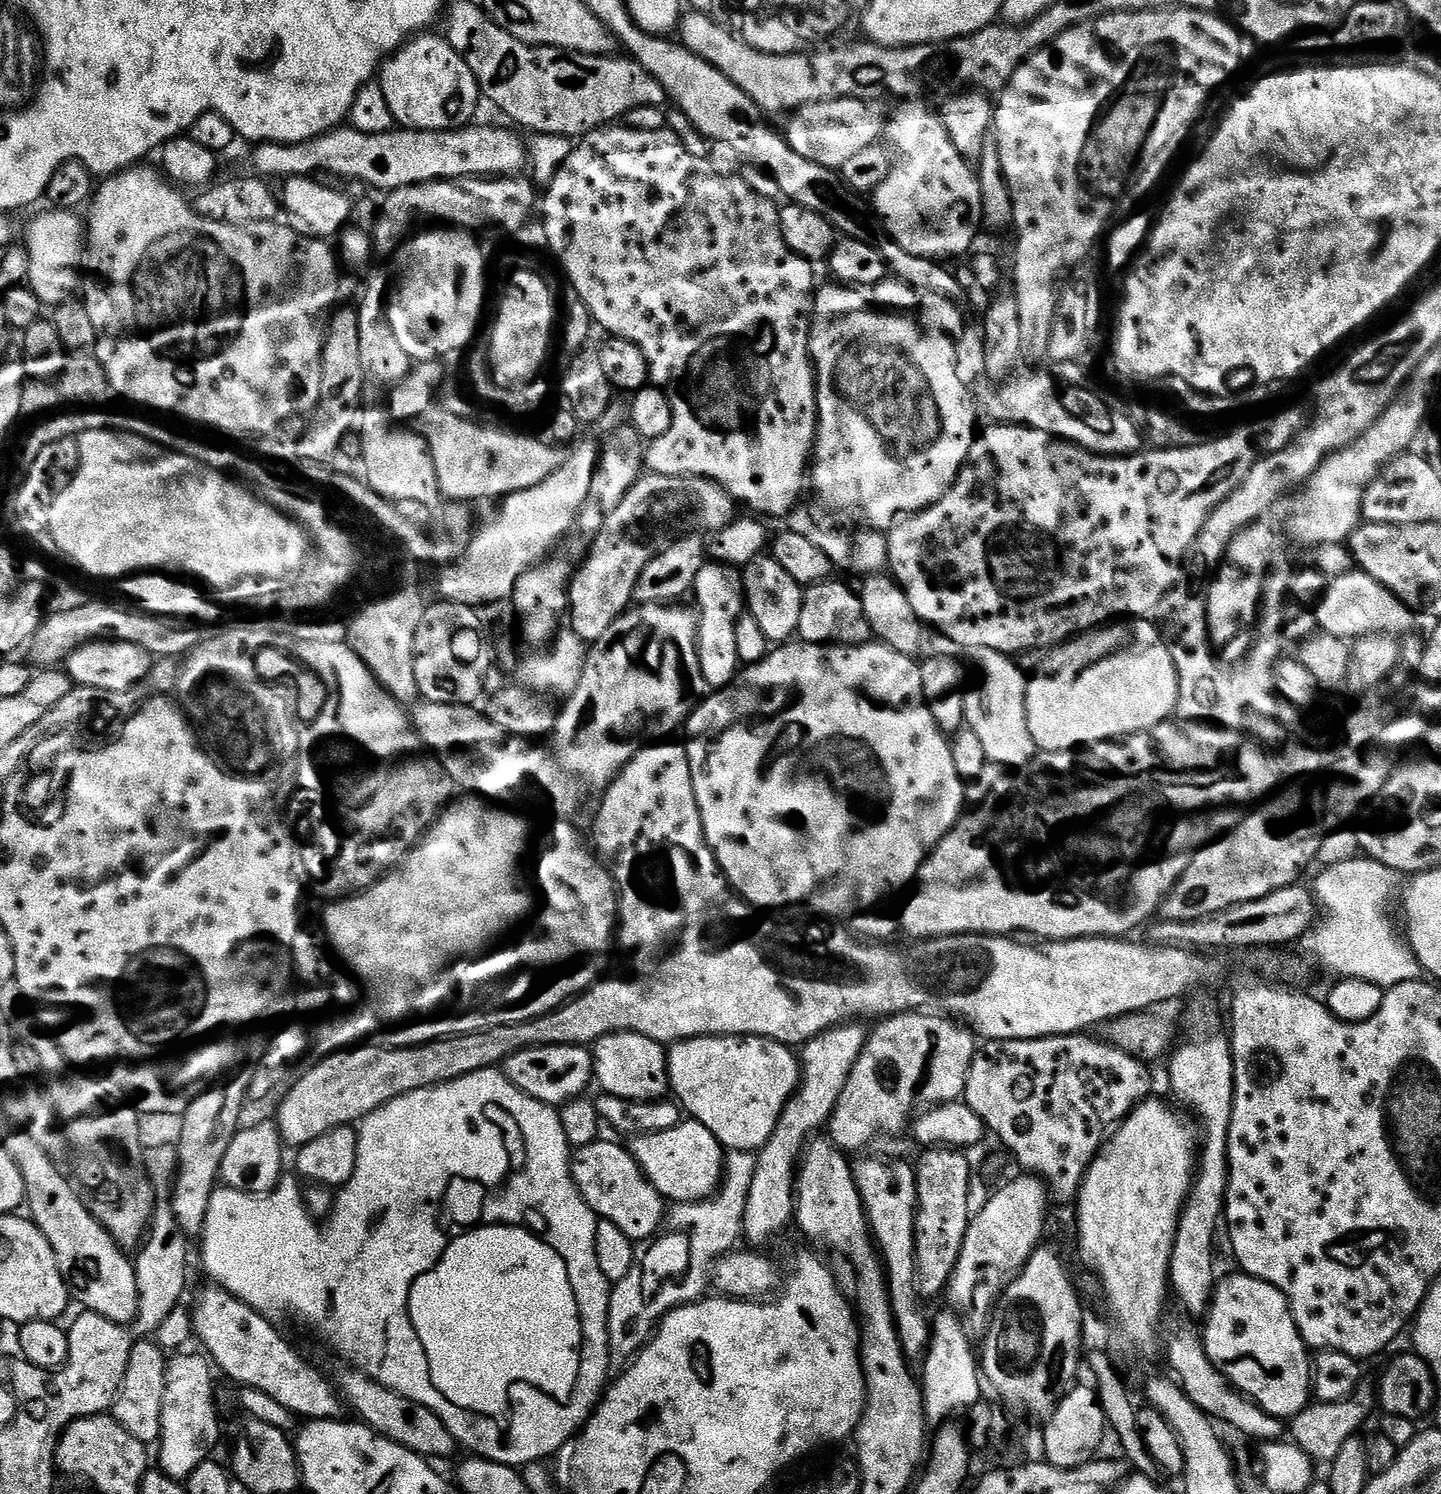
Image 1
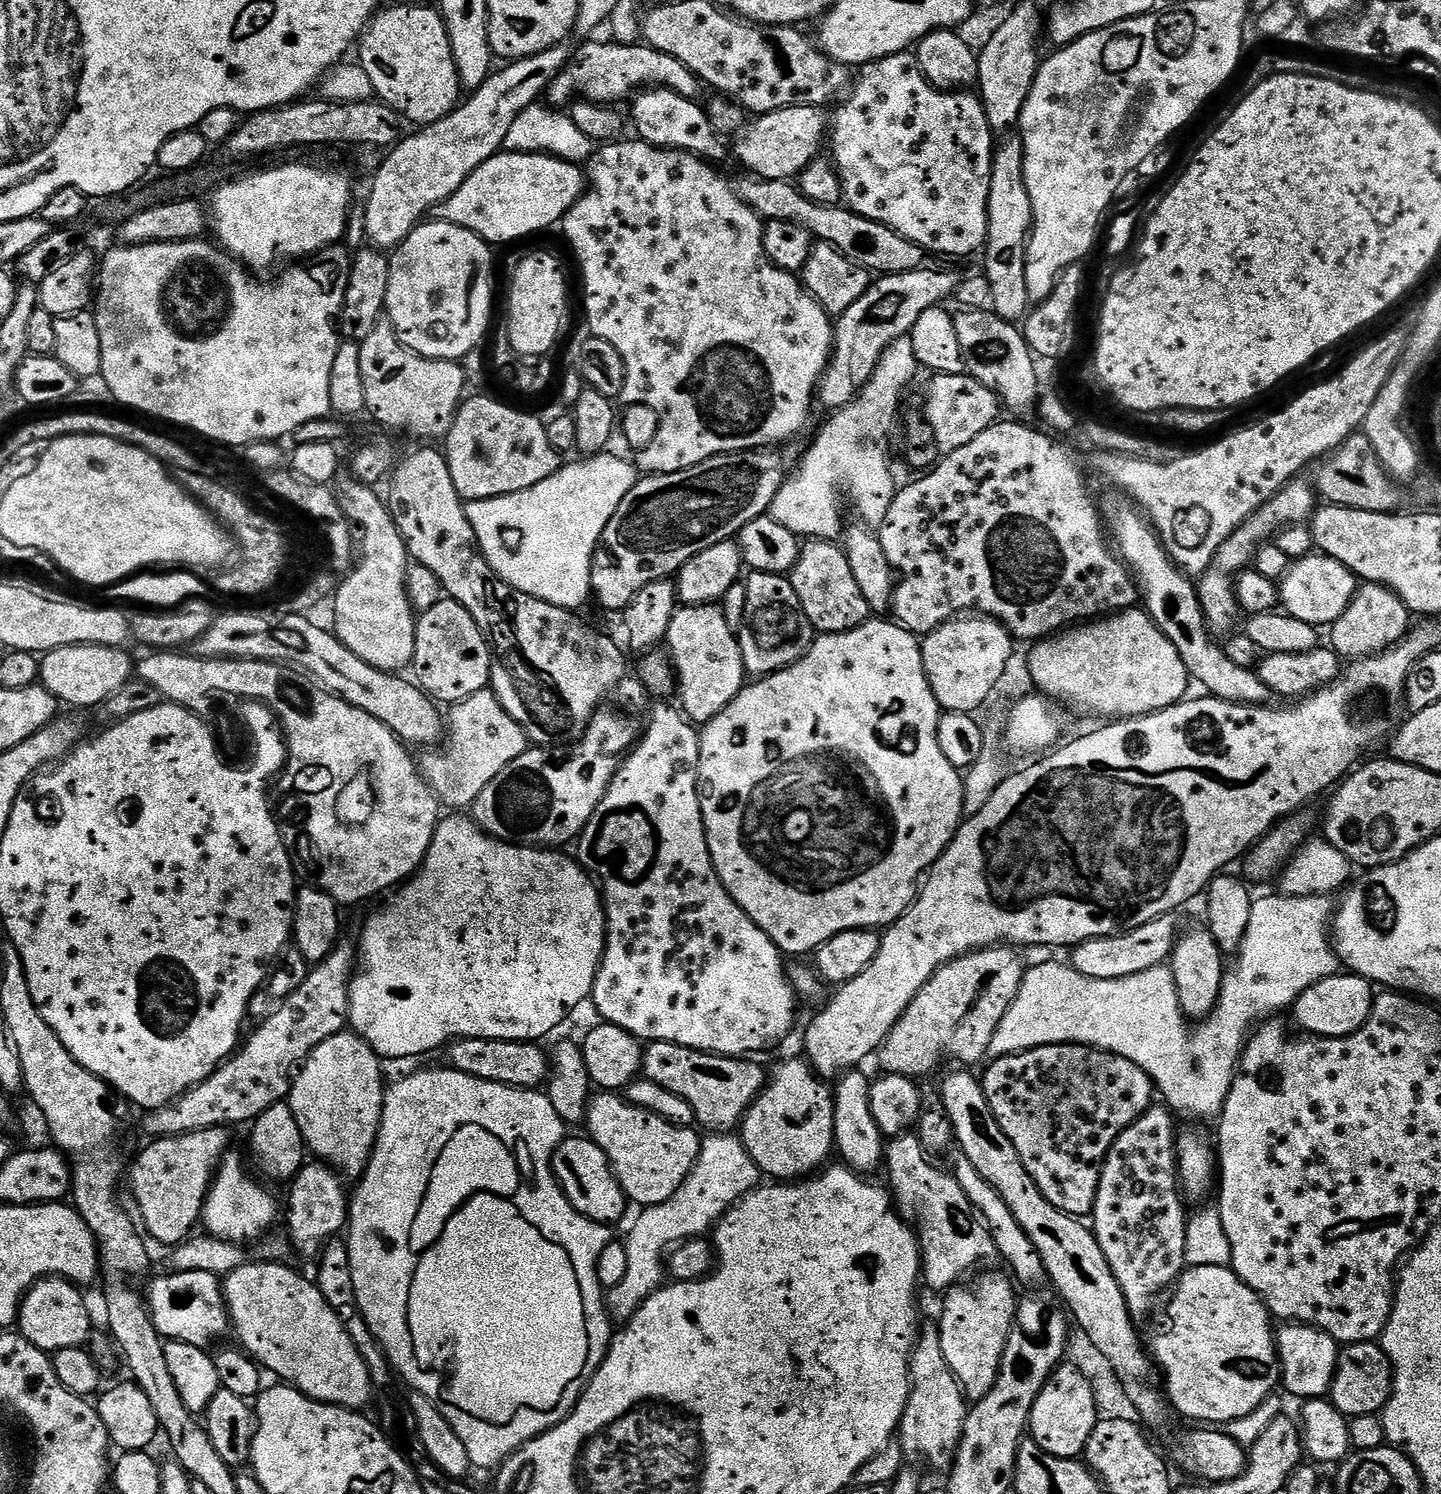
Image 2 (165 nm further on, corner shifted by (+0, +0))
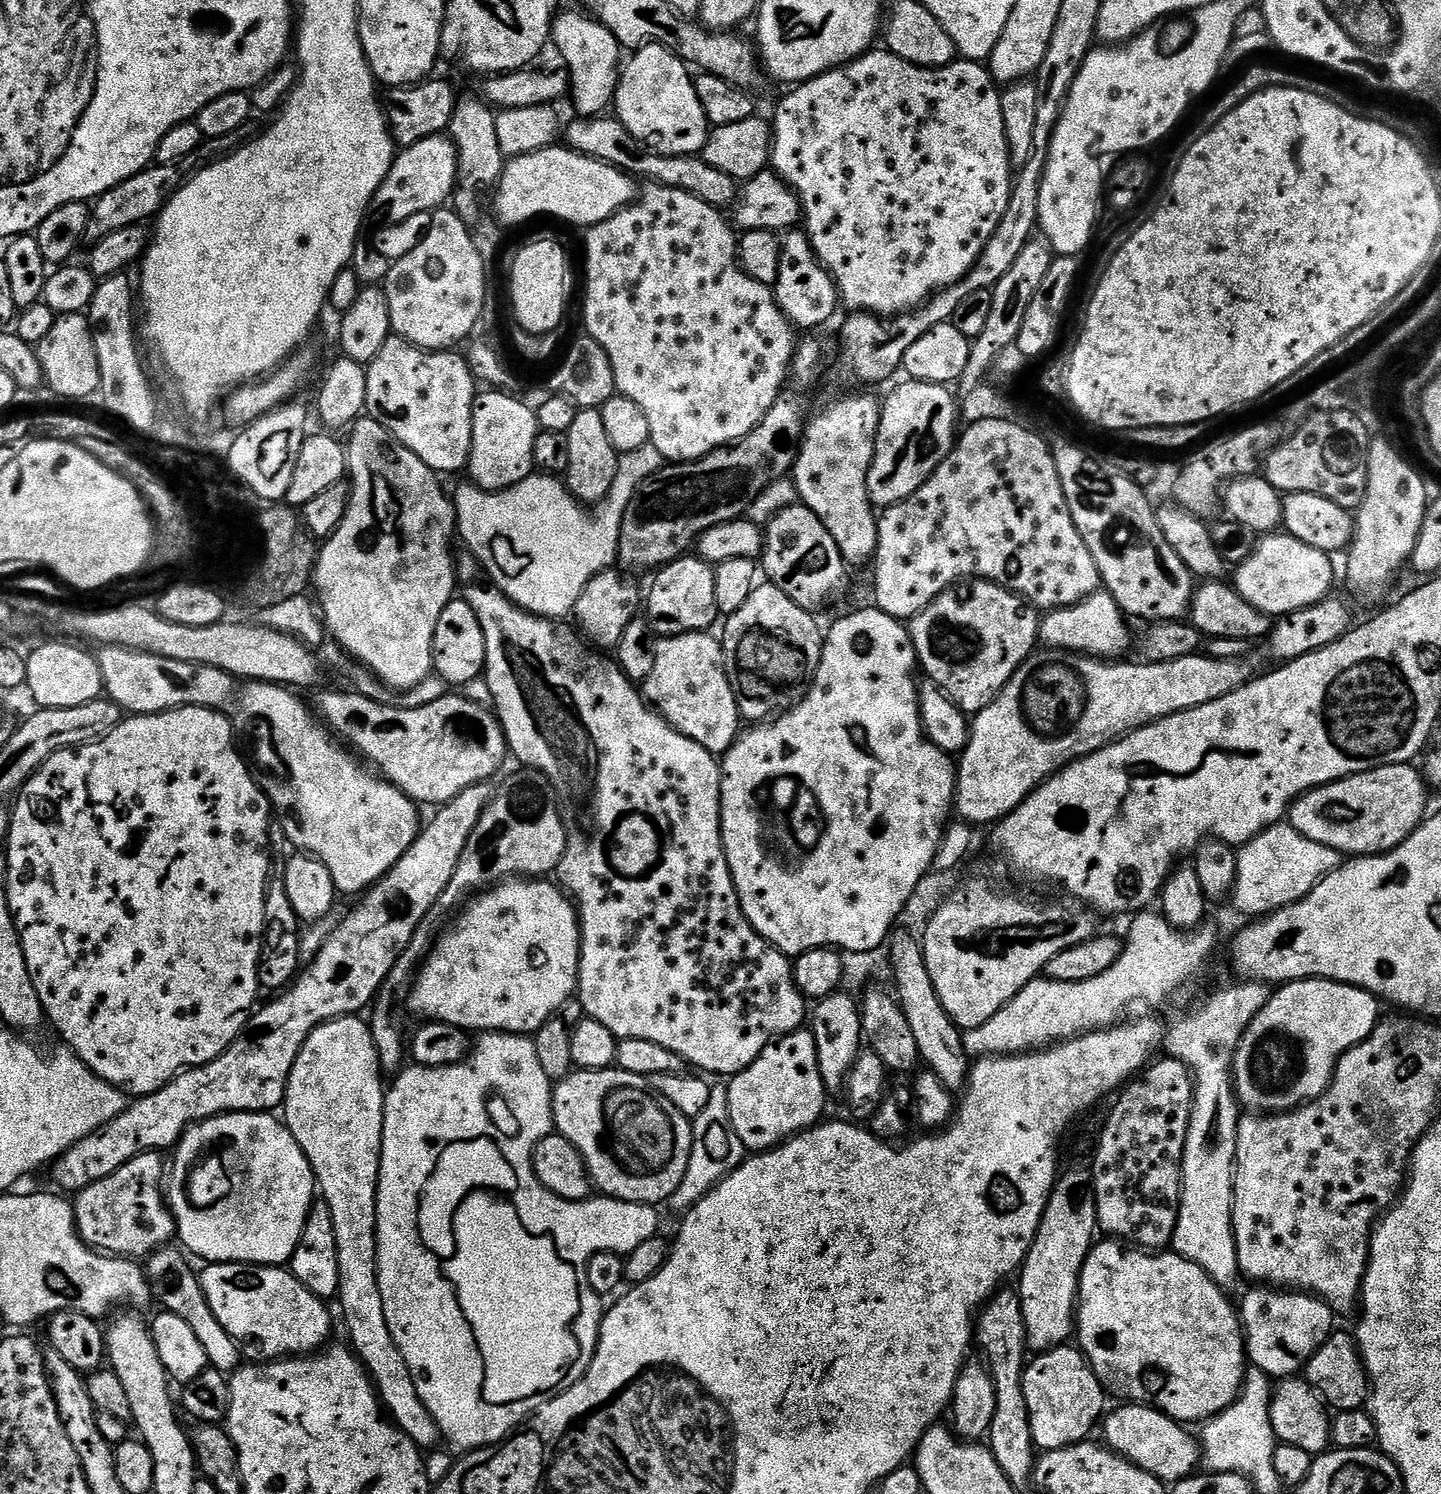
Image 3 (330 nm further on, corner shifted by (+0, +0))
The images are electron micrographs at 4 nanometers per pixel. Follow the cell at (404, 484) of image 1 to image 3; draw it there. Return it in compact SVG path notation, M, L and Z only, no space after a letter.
M464 554L464 557L459 557L456 560L456 582L458 585L459 595L470 606L470 610L474 610L474 614L478 614L478 622L484 631L486 638L486 658L484 659L484 672L486 679L490 686L490 694L492 695L492 704L494 705L494 715L500 721L500 726L504 730L504 737L508 739L509 753L514 757L517 756L521 760L521 765L527 766L529 769L541 772L542 775L551 784L553 793L556 797L556 803L560 805L560 821L564 823L566 830L566 850L560 859L560 866L558 869L558 884L561 889L576 905L576 911L580 918L580 978L578 981L578 999L580 1005L584 1007L584 1016L590 1020L597 1020L602 1022L602 1026L606 1026L606 1030L610 1030L610 1034L614 1034L617 1041L625 1040L626 1038L642 1038L646 1042L658 1042L658 1046L666 1046L666 1050L670 1050L674 1054L678 1054L683 1058L685 1065L694 1067L701 1073L709 1074L713 1072L716 1076L724 1076L723 1078L731 1078L737 1076L742 1070L746 1070L753 1064L754 1061L762 1054L762 1050L766 1050L766 1046L773 1043L777 1038L782 1036L789 1036L791 1032L797 1031L801 1027L800 1024L805 1023L806 1008L804 1012L804 1004L806 1005L806 997L800 993L796 985L796 979L792 976L792 969L794 967L793 961L785 956L783 952L768 943L763 936L756 933L752 923L744 917L744 912L740 909L740 899L736 893L736 887L732 881L730 874L730 866L726 862L726 854L722 846L722 834L720 833L720 765L717 757L713 753L706 751L702 746L698 746L698 742L694 742L690 738L686 738L686 734L682 734L677 728L672 727L659 712L653 710L646 703L645 697L636 693L637 685L628 679L628 675L622 671L620 665L608 660L607 655L601 654L595 647L589 646L582 639L581 633L577 631L571 623L561 622L556 618L549 618L546 616L534 616L527 612L524 608L518 607L513 600L504 595L502 589L493 584L488 579L487 575L482 574L480 561L471 554Z

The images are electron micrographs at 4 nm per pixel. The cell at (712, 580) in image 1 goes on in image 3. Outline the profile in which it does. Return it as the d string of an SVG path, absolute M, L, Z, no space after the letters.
M691 632L681 636L665 636L657 639L654 670L646 681L646 700L654 706L672 727L677 728L686 738L698 742L706 751L723 754L735 742L742 731L742 717L738 710L738 702L734 698L734 690L728 681L724 669L724 645L708 632Z

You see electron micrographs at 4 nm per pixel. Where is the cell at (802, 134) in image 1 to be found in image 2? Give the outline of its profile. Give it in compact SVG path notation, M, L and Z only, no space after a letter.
M790 106L773 112L757 115L753 122L745 123L736 140L734 156L749 168L753 177L761 180L792 180L799 177L811 160L817 159L820 152L820 135L825 135L830 120L825 109L820 106Z

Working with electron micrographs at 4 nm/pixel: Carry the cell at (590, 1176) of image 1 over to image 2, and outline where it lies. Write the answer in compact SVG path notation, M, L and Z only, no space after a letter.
M569 1135L558 1145L552 1156L552 1172L556 1175L556 1181L560 1183L560 1189L566 1194L570 1206L574 1206L578 1214L594 1222L616 1226L623 1218L624 1211L630 1208L630 1201L613 1174L606 1154L587 1135Z

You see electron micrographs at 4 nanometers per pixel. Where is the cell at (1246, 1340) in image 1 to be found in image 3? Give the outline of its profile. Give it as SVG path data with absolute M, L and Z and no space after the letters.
M1104 1238L1101 1244L1100 1241L1093 1243L1092 1253L1088 1255L1086 1262L1082 1266L1074 1336L1077 1341L1080 1339L1078 1347L1083 1352L1093 1374L1099 1378L1100 1385L1103 1386L1105 1393L1109 1397L1117 1396L1120 1399L1117 1401L1120 1402L1144 1404L1148 1408L1156 1408L1184 1426L1191 1426L1190 1424L1196 1423L1199 1425L1201 1422L1211 1420L1213 1416L1216 1416L1222 1410L1229 1408L1239 1396L1240 1389L1244 1387L1244 1373L1246 1371L1244 1330L1240 1323L1237 1305L1228 1301L1228 1295L1229 1293L1225 1289L1218 1287L1208 1277L1206 1270L1202 1270L1202 1266L1177 1256L1171 1250L1153 1254L1148 1250L1137 1250L1135 1247L1125 1246L1112 1238Z

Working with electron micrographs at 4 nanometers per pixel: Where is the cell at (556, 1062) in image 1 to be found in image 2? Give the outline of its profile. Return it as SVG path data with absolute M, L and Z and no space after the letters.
M459 1038L447 1045L447 1067L454 1072L470 1074L479 1080L505 1084L511 1088L539 1089L550 1075L550 1056L547 1051L540 1049L536 1042L522 1040L483 1040L482 1038Z

